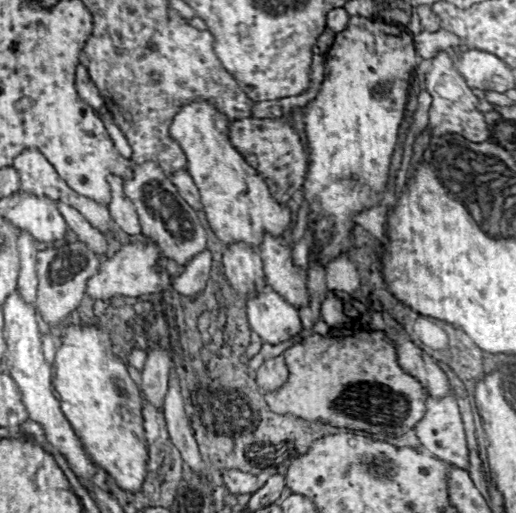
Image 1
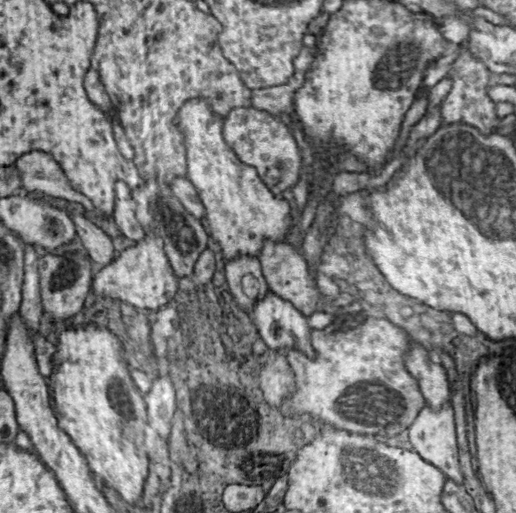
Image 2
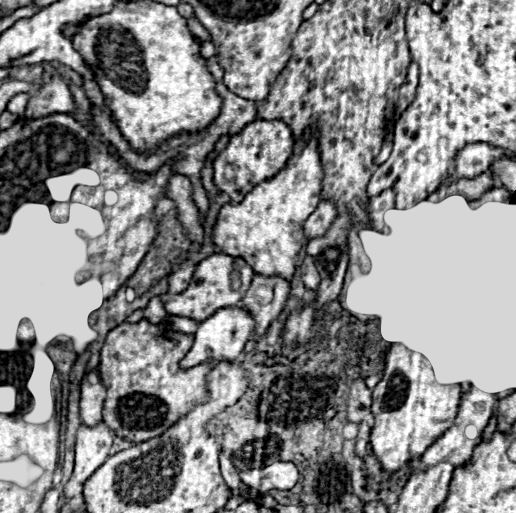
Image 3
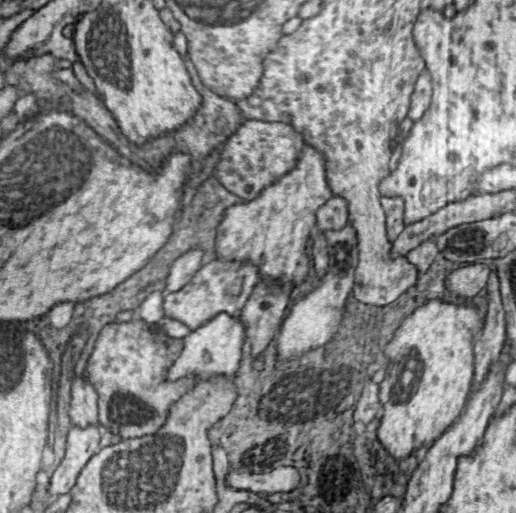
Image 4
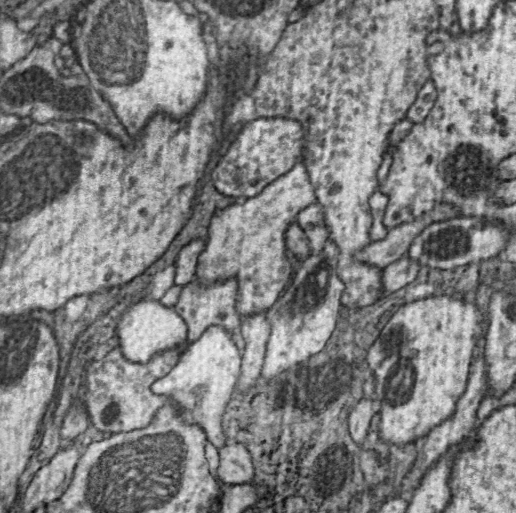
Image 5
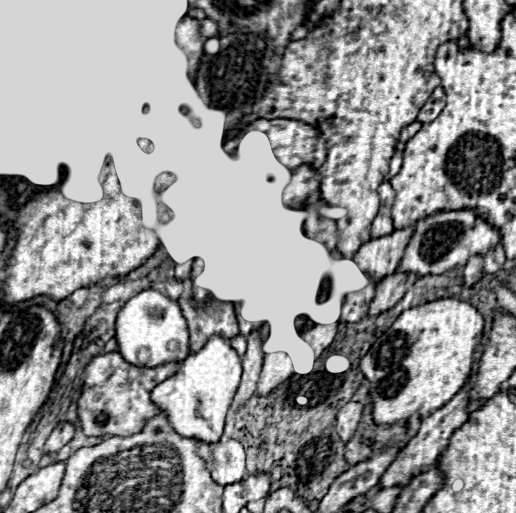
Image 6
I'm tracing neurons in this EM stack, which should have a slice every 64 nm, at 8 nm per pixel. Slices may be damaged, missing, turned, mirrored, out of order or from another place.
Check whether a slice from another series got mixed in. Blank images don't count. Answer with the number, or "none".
none

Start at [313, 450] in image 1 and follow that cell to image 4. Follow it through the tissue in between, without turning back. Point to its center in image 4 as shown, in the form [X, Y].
[130, 502]

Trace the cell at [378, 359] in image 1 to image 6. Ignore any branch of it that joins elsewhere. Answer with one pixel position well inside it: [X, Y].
[116, 398]

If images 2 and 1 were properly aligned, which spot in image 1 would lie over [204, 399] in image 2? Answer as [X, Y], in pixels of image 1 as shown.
[200, 386]

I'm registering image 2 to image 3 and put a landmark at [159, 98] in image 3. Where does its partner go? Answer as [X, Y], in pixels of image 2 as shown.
[359, 93]

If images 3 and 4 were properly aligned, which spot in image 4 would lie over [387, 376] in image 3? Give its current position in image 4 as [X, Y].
[399, 363]

